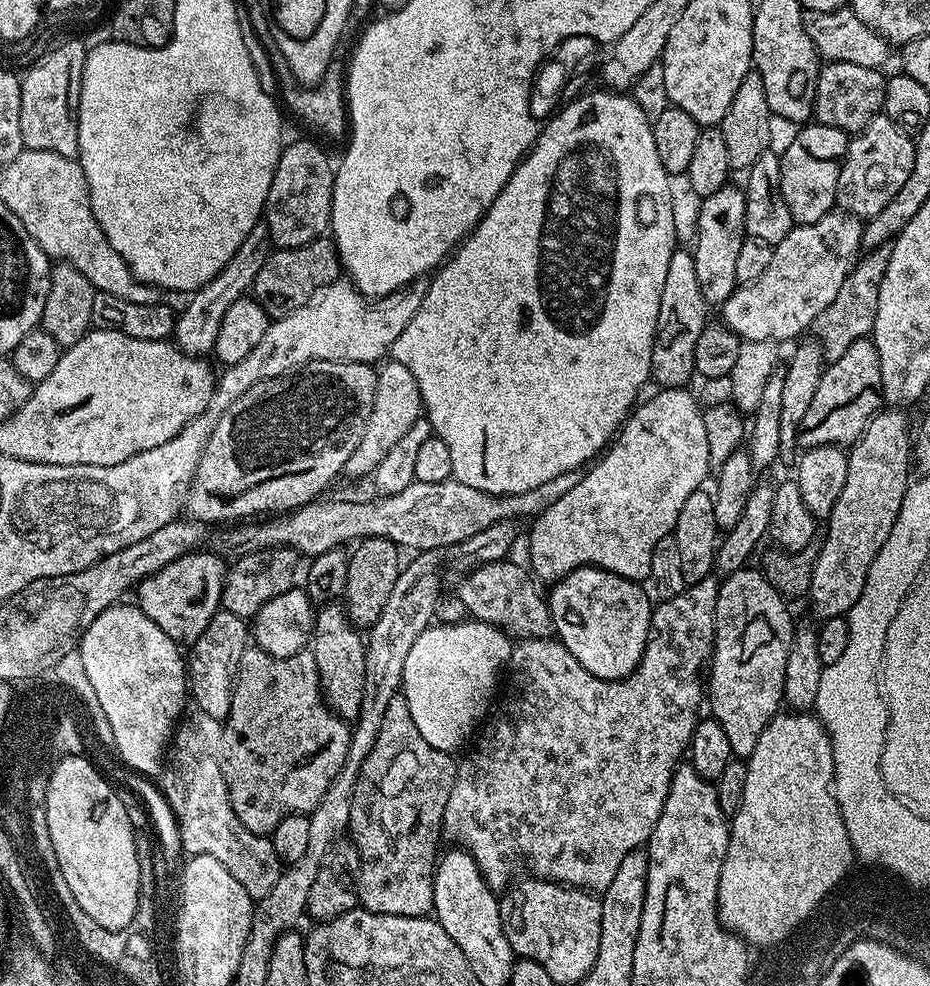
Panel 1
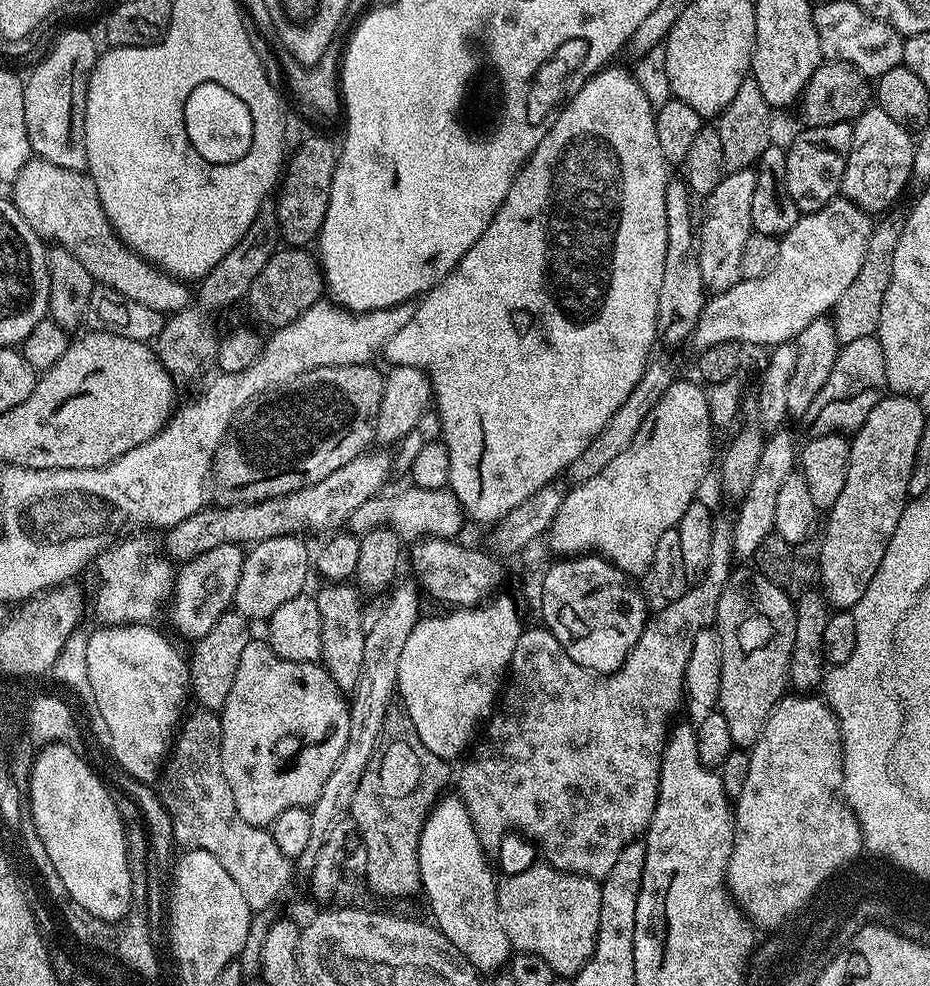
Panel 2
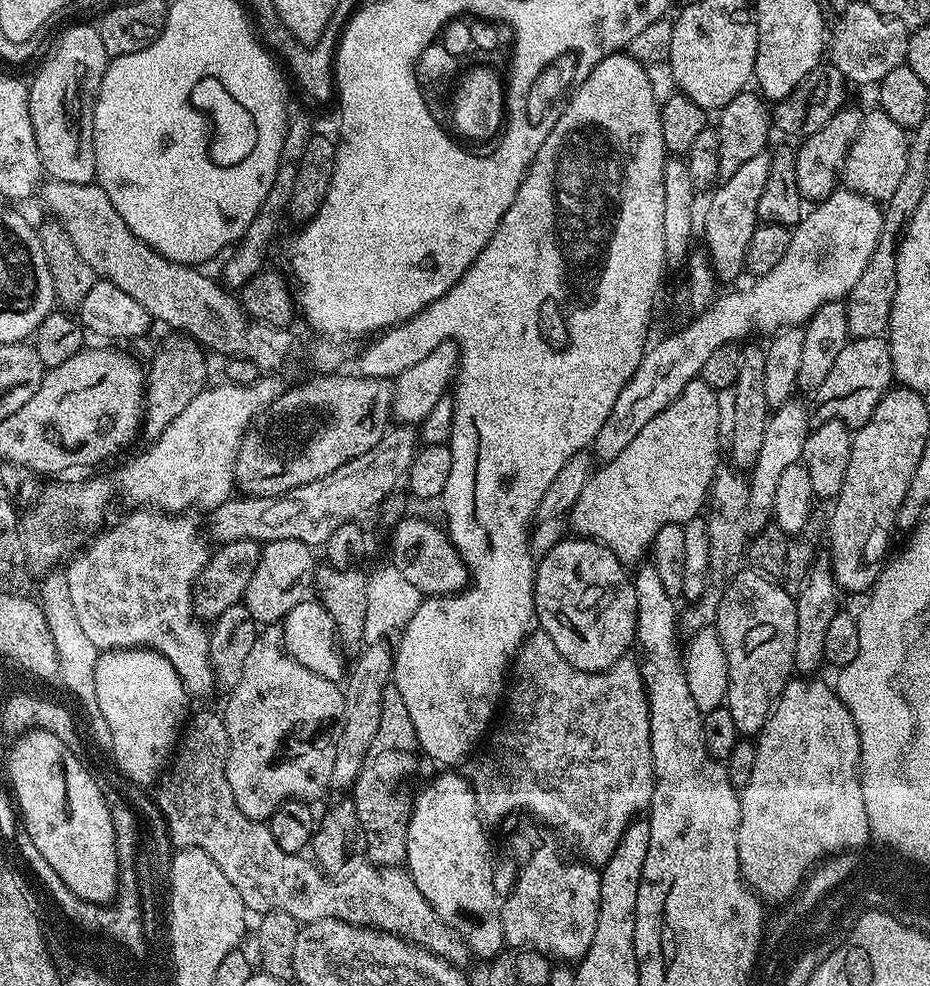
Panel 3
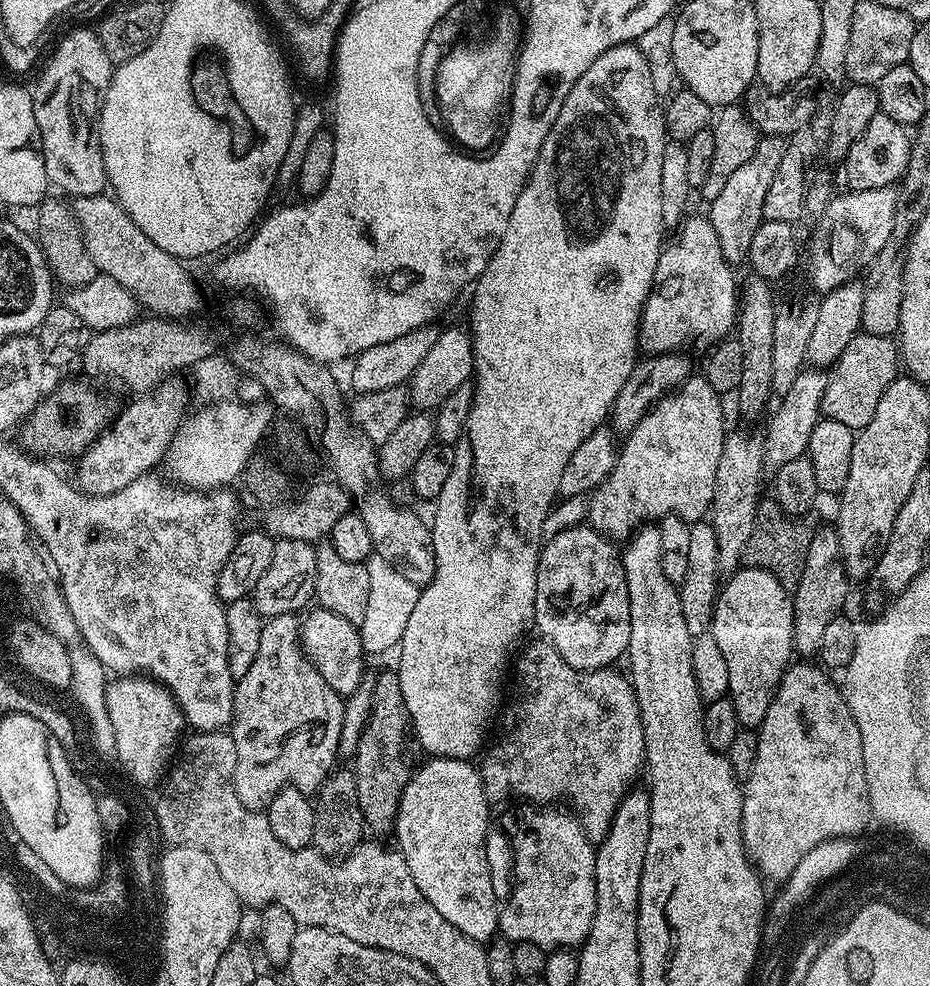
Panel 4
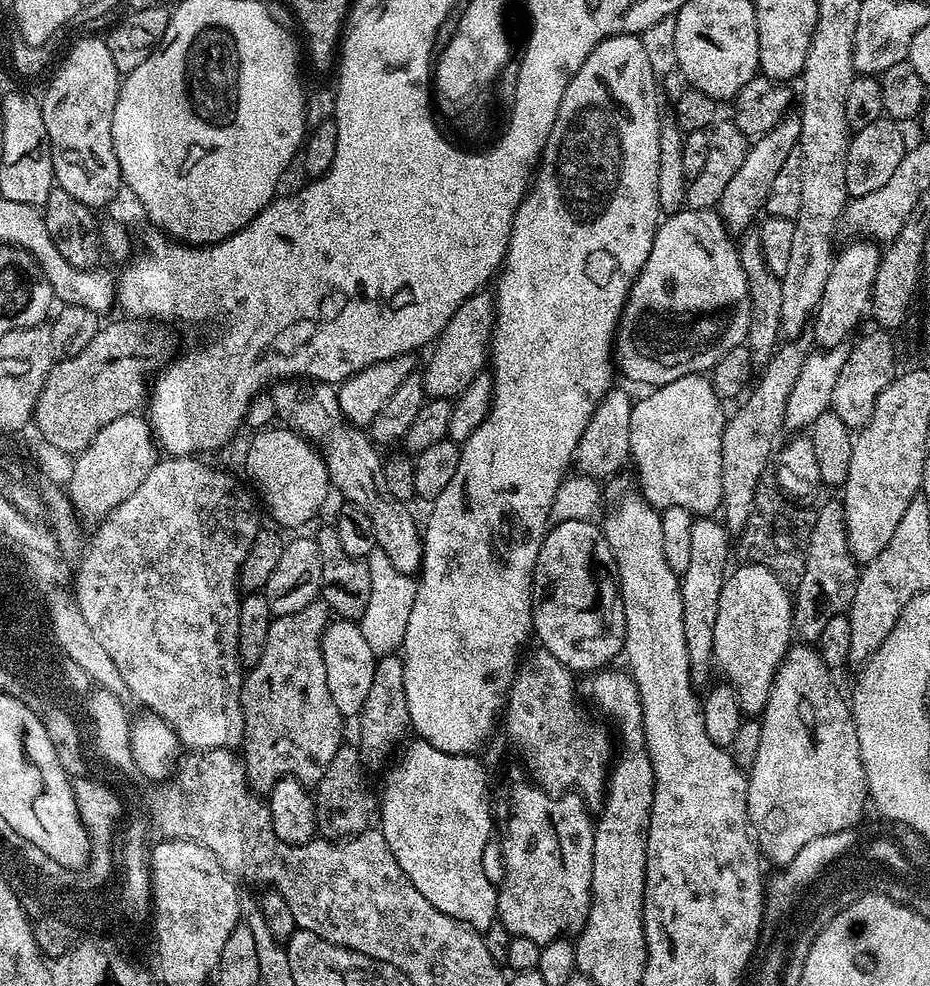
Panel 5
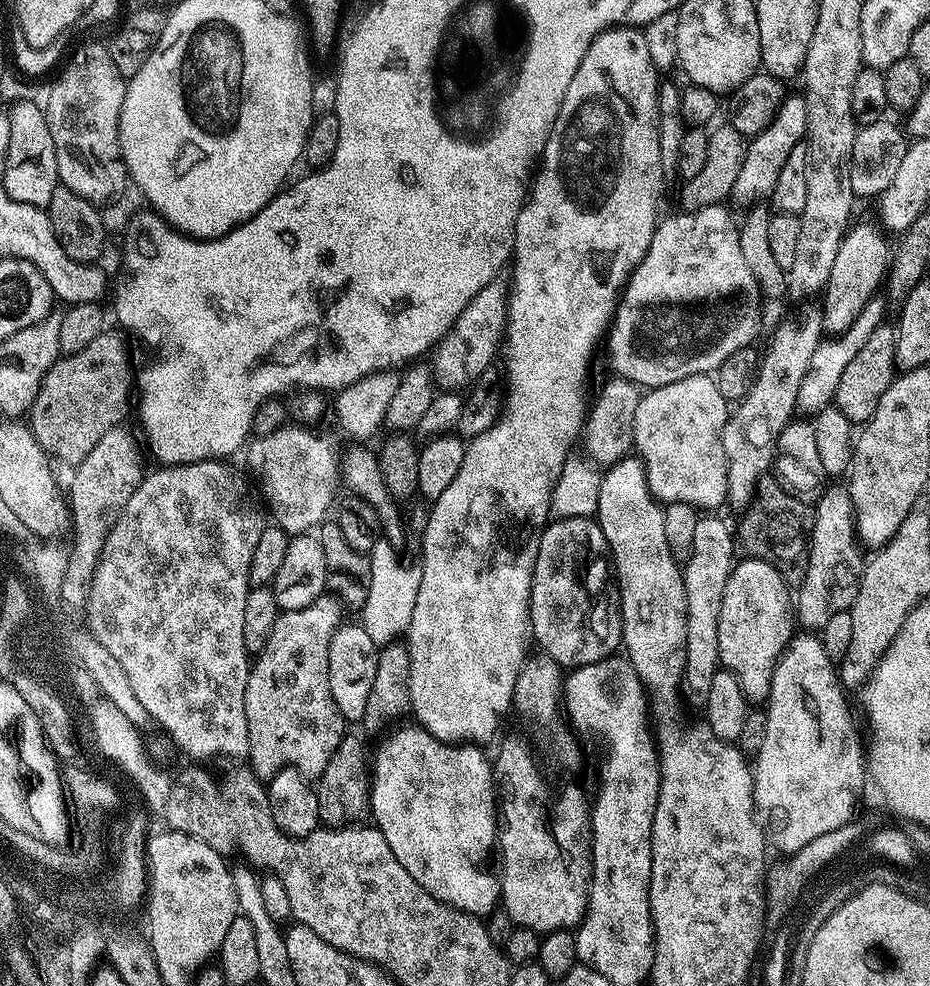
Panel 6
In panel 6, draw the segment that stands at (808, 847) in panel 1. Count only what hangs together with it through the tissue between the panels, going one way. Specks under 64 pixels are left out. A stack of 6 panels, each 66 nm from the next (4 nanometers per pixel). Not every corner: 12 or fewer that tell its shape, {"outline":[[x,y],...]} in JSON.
{"outline":[[793,635],[754,756],[776,846],[853,822],[866,780],[837,669]]}

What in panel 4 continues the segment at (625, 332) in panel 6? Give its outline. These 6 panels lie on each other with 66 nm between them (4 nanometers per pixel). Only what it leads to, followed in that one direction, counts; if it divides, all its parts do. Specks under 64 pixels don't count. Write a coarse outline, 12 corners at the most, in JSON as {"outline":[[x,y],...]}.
{"outline":[[707,215],[660,249],[645,353],[719,342],[741,293]]}

